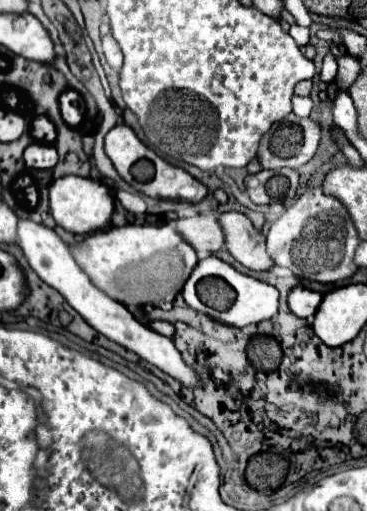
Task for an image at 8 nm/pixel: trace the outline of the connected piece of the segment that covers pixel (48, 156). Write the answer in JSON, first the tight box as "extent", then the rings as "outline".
{"extent":[25,143,59,169],"outline":[[[31,143],[25,151],[25,167],[27,169],[53,169],[59,161],[57,149],[53,145],[45,145],[45,143]]]}

